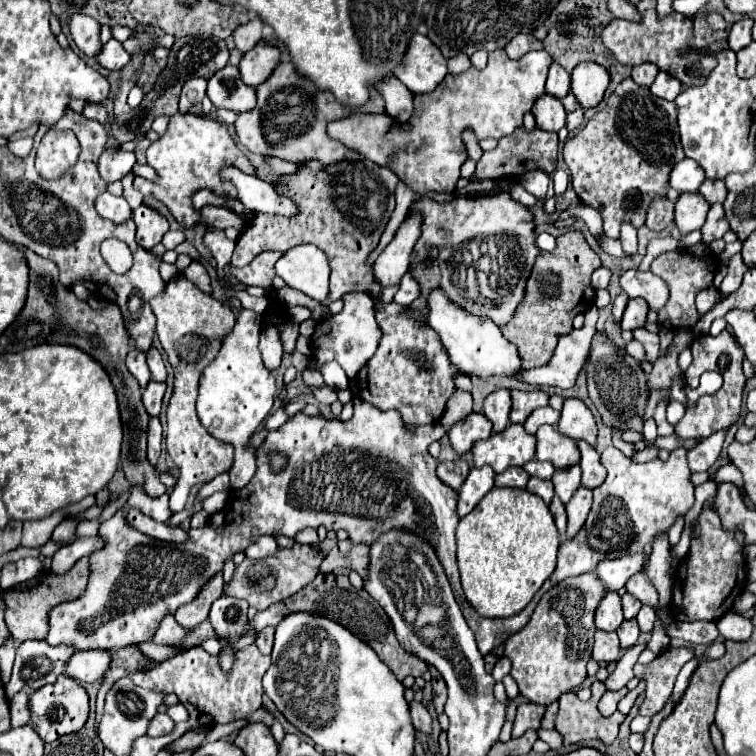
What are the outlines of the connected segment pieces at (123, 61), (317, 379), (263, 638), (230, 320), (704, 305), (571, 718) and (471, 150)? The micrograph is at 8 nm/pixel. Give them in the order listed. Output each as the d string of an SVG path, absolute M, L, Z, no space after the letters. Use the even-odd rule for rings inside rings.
M110 39L108 43L104 43L104 49L100 51L98 61L100 61L102 67L106 67L106 69L110 69L110 71L118 71L118 69L122 69L124 65L128 65L130 53L122 47L120 41Z
M308 367L303 371L302 378L308 386L320 387L325 385L321 373Z
M266 627L266 629L262 629L262 631L258 633L256 647L258 647L264 655L270 655L272 645L274 645L274 627Z
M184 277L170 279L166 291L160 297L152 299L152 309L158 319L156 333L168 355L168 361L174 367L174 393L166 411L168 417L166 447L172 461L180 469L180 479L169 494L170 511L178 513L185 508L184 503L192 486L212 481L218 473L224 473L232 467L234 447L206 433L196 415L196 397L198 397L200 375L204 367L218 355L222 339L234 329L236 317L226 303L212 299L208 293L200 291L194 283L190 283Z
M710 285L708 289L704 289L704 291L700 291L698 293L698 297L696 297L696 307L698 307L698 311L700 311L700 317L702 315L706 315L716 303L720 303L722 301L722 293L718 293L718 289L714 287L714 285Z
M592 683L590 701L582 703L576 693L564 693L560 697L560 711L556 715L556 731L564 737L564 745L580 743L580 739L602 739L610 745L616 739L626 715L616 711L609 717L600 715L598 701L604 695L604 683Z
M464 133L464 143L468 145L468 157L470 157L472 161L480 161L480 157L482 157L484 151L480 149L476 137L472 137L472 133Z

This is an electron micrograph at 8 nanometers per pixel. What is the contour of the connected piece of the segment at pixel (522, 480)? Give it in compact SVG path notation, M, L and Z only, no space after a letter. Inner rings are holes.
M512 467L506 469L504 473L496 475L496 485L498 487L526 487L530 475L522 467Z

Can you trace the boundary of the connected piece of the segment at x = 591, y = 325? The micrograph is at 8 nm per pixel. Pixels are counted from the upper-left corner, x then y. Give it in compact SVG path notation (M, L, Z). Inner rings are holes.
M592 305L584 313L584 317L586 317L586 321L584 321L582 329L572 329L572 333L560 337L562 345L556 347L554 359L544 367L524 371L522 381L528 381L532 385L554 385L554 387L562 387L562 389L568 389L574 385L578 371L586 363L586 357L590 351L590 341L596 333L598 307Z

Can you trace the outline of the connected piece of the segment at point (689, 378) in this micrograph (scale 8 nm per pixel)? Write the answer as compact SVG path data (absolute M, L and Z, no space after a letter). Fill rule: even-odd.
M726 329L718 335L702 335L696 337L690 345L692 349L692 365L686 369L684 379L686 383L696 389L698 387L698 377L704 371L720 371L724 377L724 385L714 393L714 395L702 395L694 409L690 411L692 417L684 417L675 425L675 434L679 437L709 437L712 433L720 431L720 429L728 429L732 427L738 419L740 419L740 411L742 411L742 395L744 395L744 387L746 387L746 375L742 371L742 363L744 363L744 349L738 345L738 341L734 339L732 333L728 333Z

